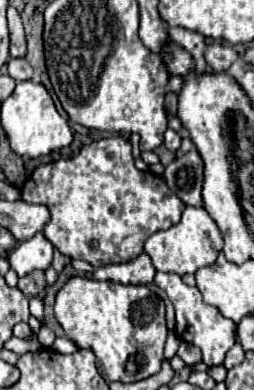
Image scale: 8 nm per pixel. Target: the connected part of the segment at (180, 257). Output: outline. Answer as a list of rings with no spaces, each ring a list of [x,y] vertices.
[[[187,206],[179,224],[169,230],[155,232],[145,242],[145,252],[151,256],[155,270],[159,272],[175,272],[175,274],[195,274],[195,270],[203,266],[211,266],[217,260],[217,254],[223,250],[223,236],[215,220],[205,212],[205,208]]]

